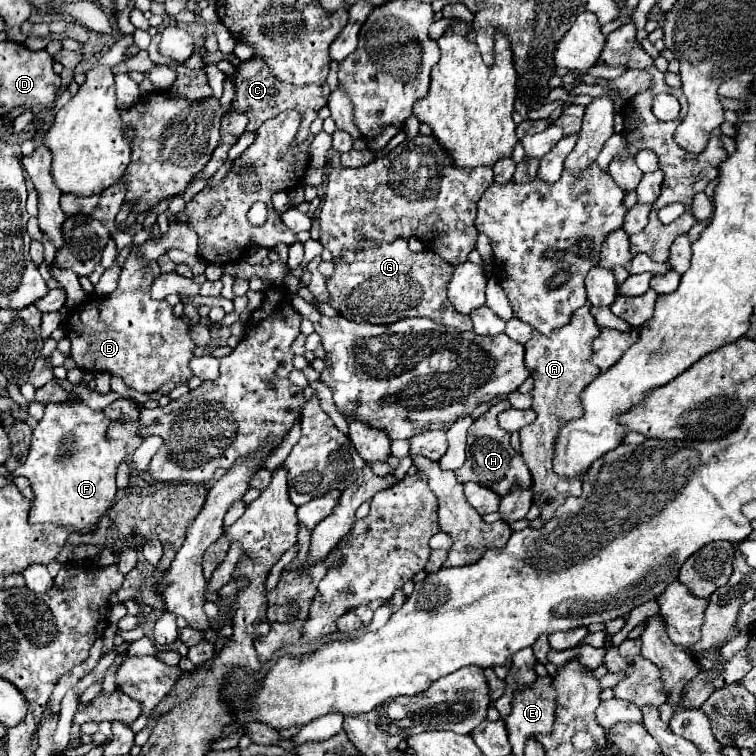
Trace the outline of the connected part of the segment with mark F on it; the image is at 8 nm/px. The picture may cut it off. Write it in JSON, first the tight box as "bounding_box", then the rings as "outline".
{"bounding_box":[16,403,128,535],"outline":[[[48,403],[42,421],[32,433],[30,453],[22,467],[16,469],[16,475],[24,475],[32,483],[34,501],[30,509],[30,523],[54,523],[54,525],[70,525],[74,533],[86,535],[96,531],[98,523],[112,507],[116,495],[116,467],[120,461],[128,457],[128,449],[122,443],[110,443],[106,437],[108,417],[92,411],[86,403]]]}

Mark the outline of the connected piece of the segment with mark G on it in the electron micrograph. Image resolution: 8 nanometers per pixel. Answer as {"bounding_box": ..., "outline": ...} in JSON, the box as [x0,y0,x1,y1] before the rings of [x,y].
{"bounding_box":[326,239,472,329],"outline":[[[396,239],[390,245],[388,243],[374,245],[372,241],[368,241],[368,245],[364,245],[364,247],[366,249],[356,251],[356,253],[346,251],[342,261],[336,265],[334,275],[326,281],[328,291],[332,295],[330,305],[342,317],[356,321],[356,323],[380,323],[380,325],[394,323],[394,321],[400,321],[406,317],[428,317],[440,325],[448,325],[448,327],[456,327],[456,329],[472,329],[470,317],[458,315],[446,297],[446,287],[450,283],[450,269],[454,269],[448,261],[442,261],[442,257],[438,257],[430,249],[412,253],[404,239]]]}

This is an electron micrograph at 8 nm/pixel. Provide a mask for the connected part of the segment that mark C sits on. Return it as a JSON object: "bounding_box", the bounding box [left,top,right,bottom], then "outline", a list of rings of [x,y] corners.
{"bounding_box":[232,59,326,131],"outline":[[[250,59],[244,61],[238,67],[238,73],[232,77],[236,83],[236,97],[234,97],[234,105],[238,109],[238,113],[246,113],[250,123],[248,123],[248,131],[258,129],[266,119],[276,117],[278,113],[286,111],[286,109],[294,109],[302,115],[302,127],[310,127],[310,123],[318,117],[318,111],[326,105],[324,97],[322,97],[322,89],[318,85],[306,85],[306,87],[296,87],[290,83],[282,83],[278,81],[272,71],[258,59]]]}

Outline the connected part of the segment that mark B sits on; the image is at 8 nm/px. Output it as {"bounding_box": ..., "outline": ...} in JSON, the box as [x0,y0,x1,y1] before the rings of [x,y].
{"bounding_box":[68,249,194,393],"outline":[[[134,249],[126,259],[118,287],[112,295],[106,297],[106,301],[104,297],[102,303],[86,301],[80,311],[74,311],[74,329],[68,329],[68,337],[72,341],[72,357],[82,371],[110,371],[120,375],[128,387],[144,389],[144,393],[150,393],[150,389],[158,389],[164,383],[188,383],[192,377],[190,359],[194,341],[190,339],[190,329],[186,327],[184,319],[176,319],[172,315],[172,307],[166,301],[154,301],[150,297],[150,285],[160,275],[160,267],[156,261],[136,257],[136,251],[138,249]]]}

